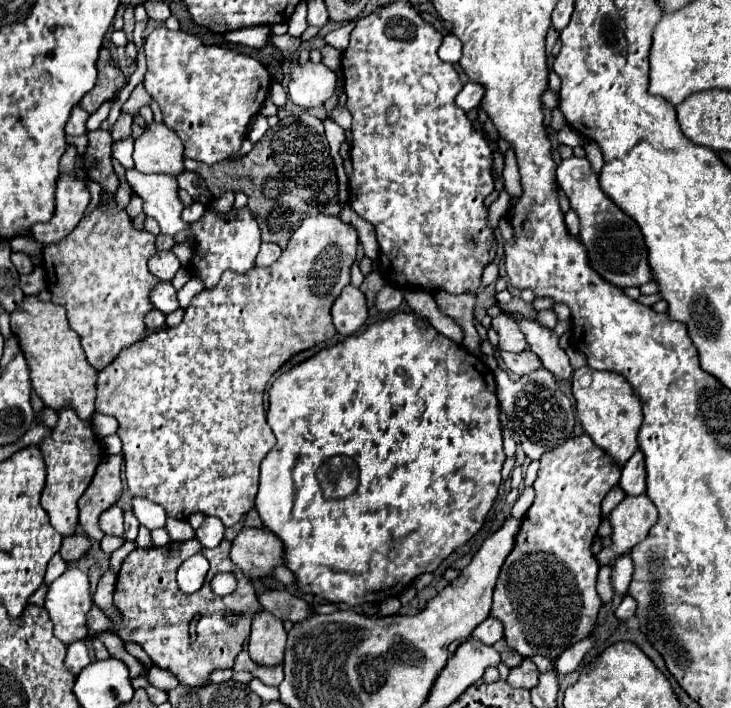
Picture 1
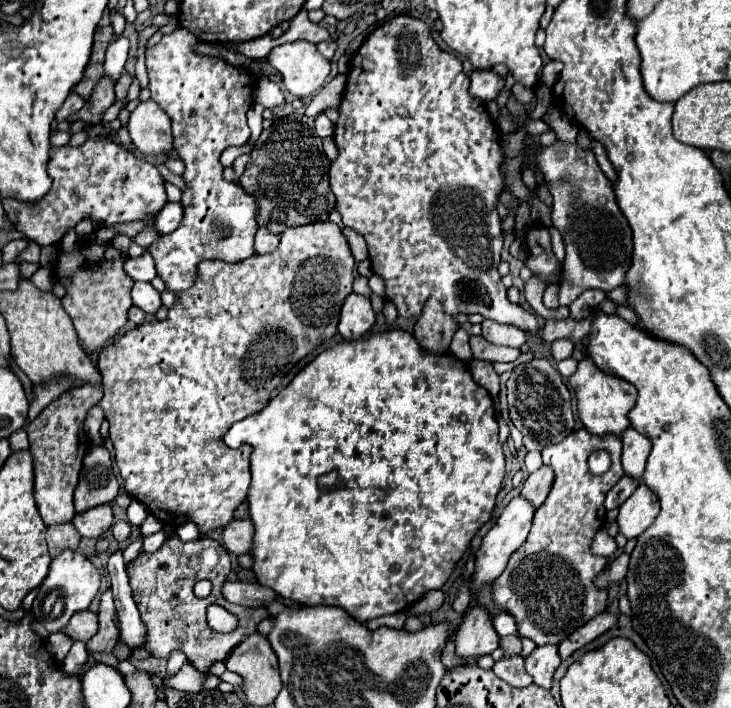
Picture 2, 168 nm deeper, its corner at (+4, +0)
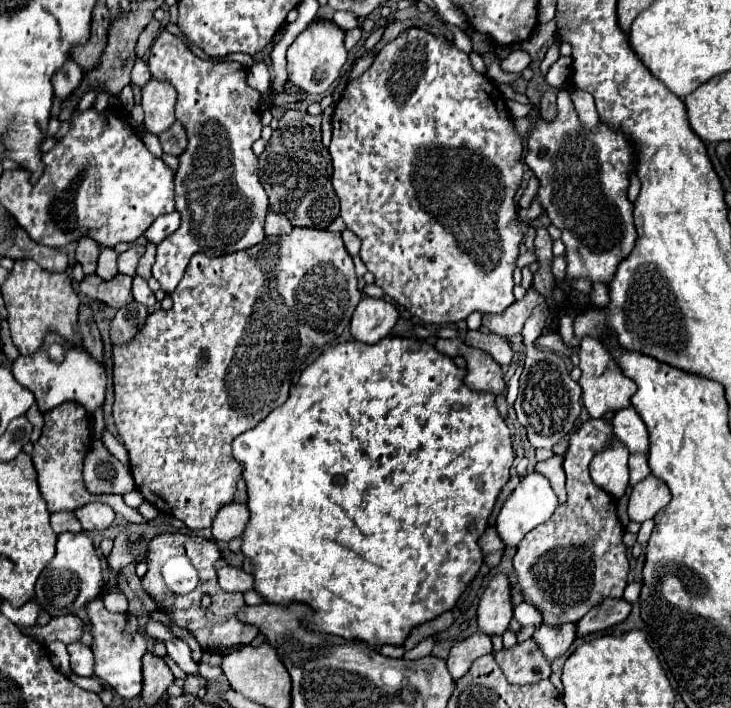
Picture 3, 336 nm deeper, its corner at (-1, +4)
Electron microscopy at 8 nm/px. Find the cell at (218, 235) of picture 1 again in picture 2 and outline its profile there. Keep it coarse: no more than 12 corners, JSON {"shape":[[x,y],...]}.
{"shape":[[177,28],[145,54],[189,190],[149,246],[167,290],[255,254],[255,200],[219,156],[257,80]]}

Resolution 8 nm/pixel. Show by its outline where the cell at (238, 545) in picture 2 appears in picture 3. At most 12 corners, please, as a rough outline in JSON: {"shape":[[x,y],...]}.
{"shape":[[224,504],[212,520],[212,536],[230,542],[248,524],[246,504]]}

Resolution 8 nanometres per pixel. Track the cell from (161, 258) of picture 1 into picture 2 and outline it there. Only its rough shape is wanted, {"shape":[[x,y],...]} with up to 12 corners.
{"shape":[[149,252],[129,258],[125,272],[133,280],[151,282],[157,276]]}

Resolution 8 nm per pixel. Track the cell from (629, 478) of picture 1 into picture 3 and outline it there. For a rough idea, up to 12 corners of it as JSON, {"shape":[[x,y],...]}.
{"shape":[[632,406],[612,428],[630,452],[648,452],[646,424]]}

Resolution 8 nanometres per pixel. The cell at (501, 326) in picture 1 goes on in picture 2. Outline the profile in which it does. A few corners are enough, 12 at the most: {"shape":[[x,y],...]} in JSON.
{"shape":[[483,320],[483,336],[497,346],[521,348],[525,332]]}

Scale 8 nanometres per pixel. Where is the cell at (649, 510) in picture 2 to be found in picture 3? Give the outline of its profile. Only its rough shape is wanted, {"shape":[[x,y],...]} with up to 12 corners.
{"shape":[[650,474],[630,490],[632,522],[654,518],[668,504],[668,486]]}

